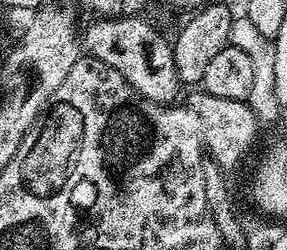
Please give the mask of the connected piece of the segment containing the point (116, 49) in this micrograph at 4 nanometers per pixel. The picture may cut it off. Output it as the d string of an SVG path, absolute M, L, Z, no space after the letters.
M104 16L97 20L87 28L85 26L82 32L83 47L91 57L115 68L138 94L154 103L168 105L168 88L170 94L181 93L182 83L175 64L174 49L168 38L165 39L140 16Z

